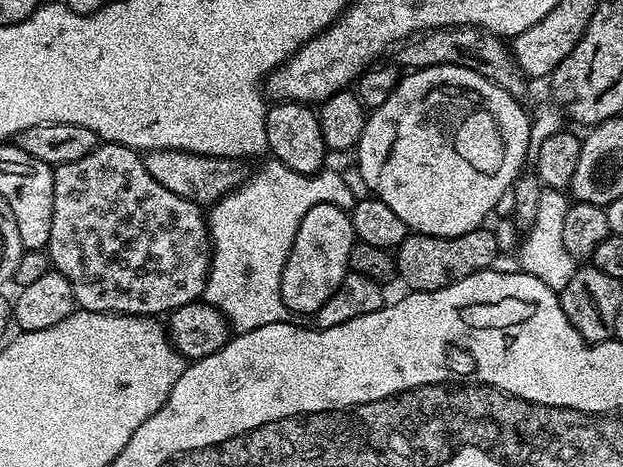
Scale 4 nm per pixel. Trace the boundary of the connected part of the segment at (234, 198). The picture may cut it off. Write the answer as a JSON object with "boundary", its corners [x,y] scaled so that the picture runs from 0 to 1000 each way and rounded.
{"boundary":[[[432,343],[421,364],[401,370],[379,407],[340,435],[337,450],[342,452],[332,458],[339,559],[326,638],[364,683],[379,713],[395,715],[409,702],[422,702],[422,694],[465,687],[465,668],[451,632],[451,585],[461,565],[467,522],[474,522],[474,497],[480,497],[486,463],[493,463],[506,437],[520,433],[536,433],[546,450],[565,452],[570,430],[570,413],[554,392],[552,377],[528,362],[517,360],[506,373],[482,373],[453,347]]]}

